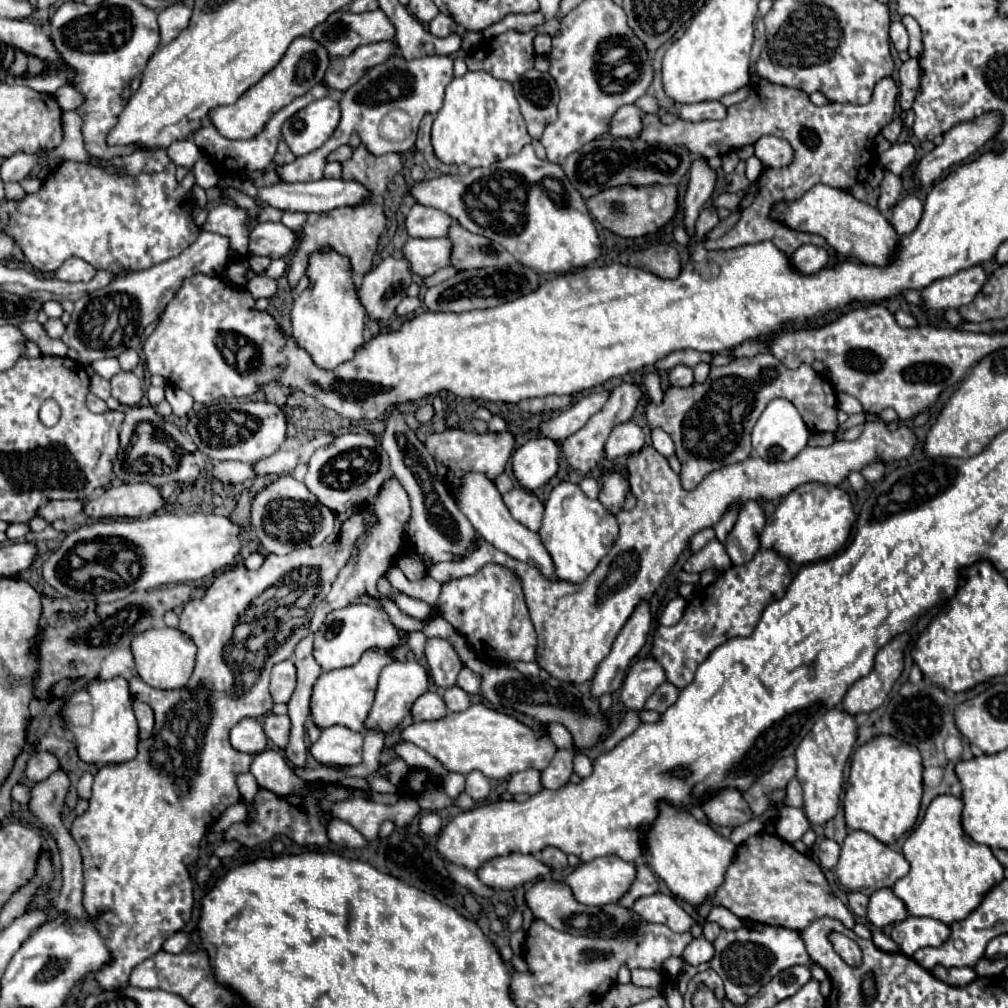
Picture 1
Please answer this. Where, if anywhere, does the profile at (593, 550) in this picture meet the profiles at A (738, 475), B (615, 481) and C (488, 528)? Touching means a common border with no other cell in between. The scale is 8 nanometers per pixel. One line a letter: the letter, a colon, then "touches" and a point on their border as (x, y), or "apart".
A: touches (600, 559)
B: touches (606, 507)
C: touches (549, 554)

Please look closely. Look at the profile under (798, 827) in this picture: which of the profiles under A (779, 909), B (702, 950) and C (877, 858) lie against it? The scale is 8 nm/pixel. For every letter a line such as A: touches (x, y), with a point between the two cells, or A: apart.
A: touches (782, 839)
B: apart
C: apart

